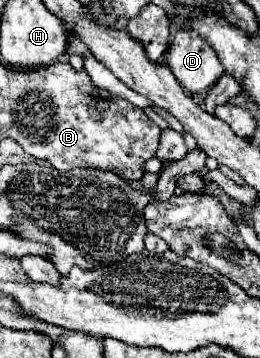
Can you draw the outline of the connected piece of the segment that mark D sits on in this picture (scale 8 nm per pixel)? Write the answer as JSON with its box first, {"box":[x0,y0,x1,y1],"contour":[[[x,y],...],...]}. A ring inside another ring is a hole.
{"box":[163,30,223,92],"contour":[[[187,30],[175,34],[175,40],[163,56],[163,64],[171,68],[179,84],[189,92],[203,92],[223,76],[223,66],[215,50],[205,40],[191,38]]]}

